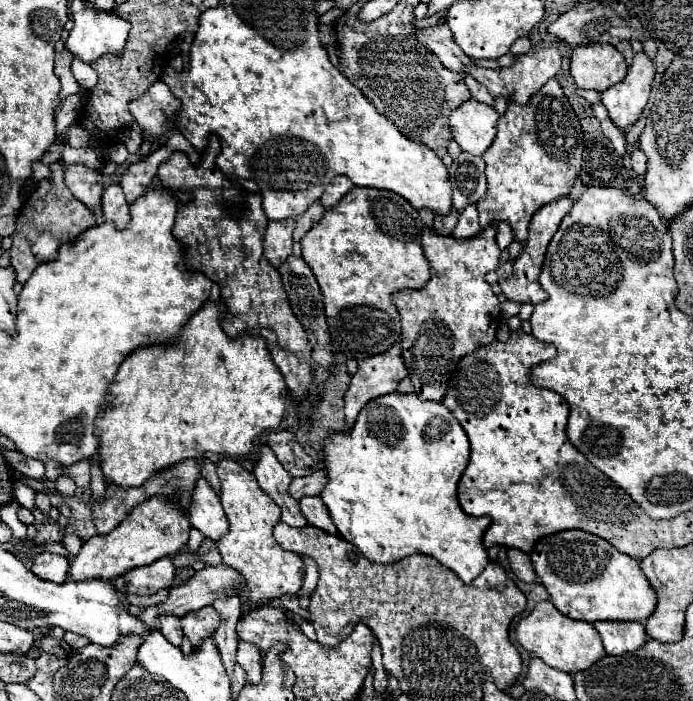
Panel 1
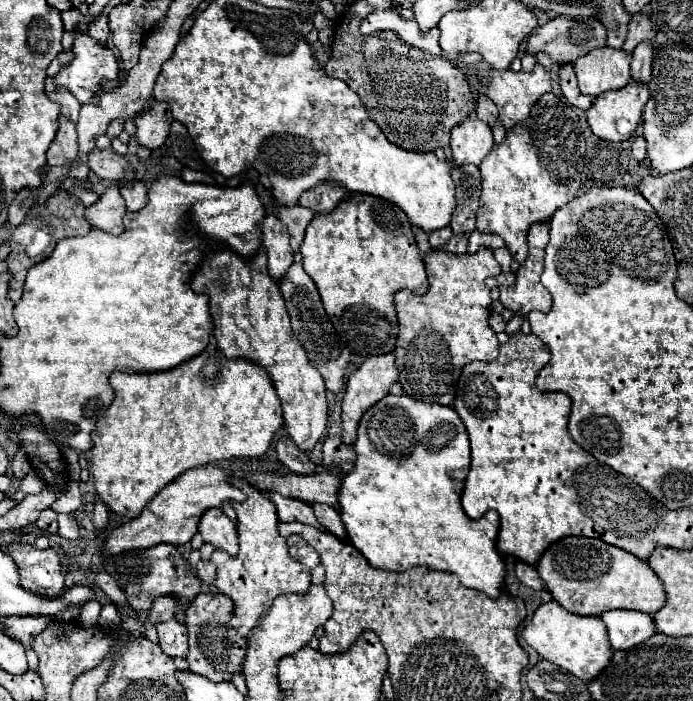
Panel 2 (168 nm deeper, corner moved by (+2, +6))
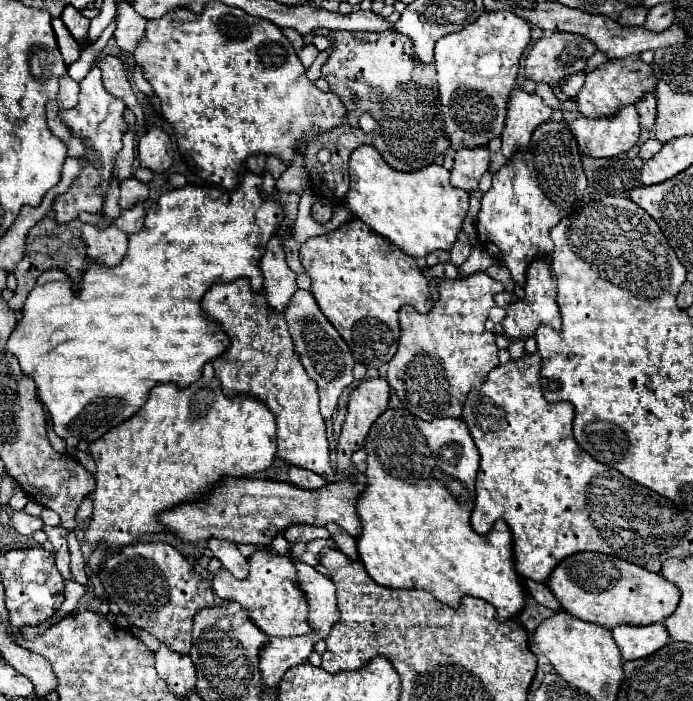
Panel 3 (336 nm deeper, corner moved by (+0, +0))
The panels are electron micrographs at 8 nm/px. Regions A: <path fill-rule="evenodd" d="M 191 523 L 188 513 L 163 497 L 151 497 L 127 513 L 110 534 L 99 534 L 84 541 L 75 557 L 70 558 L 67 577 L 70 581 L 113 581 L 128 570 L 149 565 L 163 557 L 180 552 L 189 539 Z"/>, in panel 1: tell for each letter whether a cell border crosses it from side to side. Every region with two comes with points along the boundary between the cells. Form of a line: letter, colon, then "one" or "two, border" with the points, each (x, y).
A: one

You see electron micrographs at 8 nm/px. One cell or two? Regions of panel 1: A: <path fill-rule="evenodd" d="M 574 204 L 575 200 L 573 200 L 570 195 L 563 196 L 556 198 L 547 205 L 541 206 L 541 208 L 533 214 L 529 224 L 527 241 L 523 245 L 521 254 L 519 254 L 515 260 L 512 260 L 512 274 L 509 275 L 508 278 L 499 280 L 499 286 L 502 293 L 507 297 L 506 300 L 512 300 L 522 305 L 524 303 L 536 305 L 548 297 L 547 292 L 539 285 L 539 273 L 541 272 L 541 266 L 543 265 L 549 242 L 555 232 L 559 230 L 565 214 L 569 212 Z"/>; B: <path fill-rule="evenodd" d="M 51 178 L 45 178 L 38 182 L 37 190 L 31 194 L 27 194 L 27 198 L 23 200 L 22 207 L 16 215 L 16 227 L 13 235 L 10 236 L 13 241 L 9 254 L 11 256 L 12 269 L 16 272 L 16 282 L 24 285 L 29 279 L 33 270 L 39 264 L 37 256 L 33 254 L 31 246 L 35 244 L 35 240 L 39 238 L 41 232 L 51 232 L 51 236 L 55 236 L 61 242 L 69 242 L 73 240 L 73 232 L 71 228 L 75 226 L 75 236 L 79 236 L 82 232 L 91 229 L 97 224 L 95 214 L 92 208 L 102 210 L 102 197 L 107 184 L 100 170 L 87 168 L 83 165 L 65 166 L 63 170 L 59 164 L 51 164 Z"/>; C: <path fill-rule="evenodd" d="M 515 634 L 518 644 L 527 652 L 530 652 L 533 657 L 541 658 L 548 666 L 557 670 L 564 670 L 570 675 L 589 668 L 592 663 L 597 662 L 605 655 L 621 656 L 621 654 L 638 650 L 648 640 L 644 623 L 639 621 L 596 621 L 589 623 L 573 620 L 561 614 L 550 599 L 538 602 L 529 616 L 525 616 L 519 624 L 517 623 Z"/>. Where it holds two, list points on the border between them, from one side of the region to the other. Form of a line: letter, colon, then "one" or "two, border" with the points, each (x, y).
A: one
B: two, border (63, 169), (63, 181), (66, 187), (90, 209)
C: two, border (593, 623), (592, 627), (598, 633), (606, 654)

